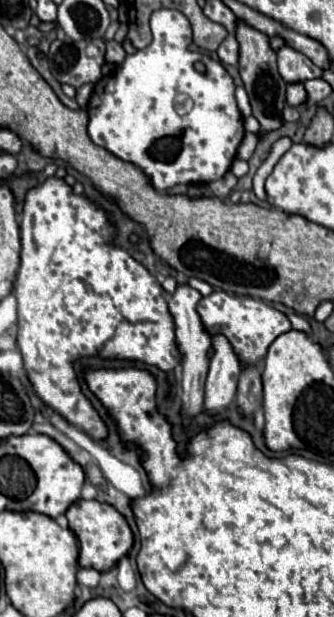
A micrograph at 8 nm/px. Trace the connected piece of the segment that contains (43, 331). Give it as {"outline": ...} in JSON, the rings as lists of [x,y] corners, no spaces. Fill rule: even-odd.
{"outline":[[[56,175],[48,177],[42,185],[28,189],[22,209],[22,223],[20,223],[22,261],[16,275],[18,347],[24,359],[24,369],[28,373],[30,385],[42,403],[50,405],[68,423],[84,429],[92,439],[106,437],[106,425],[100,421],[90,401],[80,393],[76,371],[72,367],[74,359],[82,355],[98,353],[102,357],[144,361],[148,365],[160,367],[166,373],[172,373],[178,363],[178,359],[174,359],[170,353],[174,347],[174,325],[162,295],[164,291],[158,285],[158,281],[138,261],[132,259],[128,251],[114,245],[114,233],[108,219],[110,213],[106,209],[102,209],[100,205],[96,205],[92,199],[84,195],[72,193],[72,187]],[[76,219],[104,219],[106,227],[102,227],[100,235],[98,231],[90,233],[90,229],[84,231],[86,229],[84,225],[76,227]]]}

